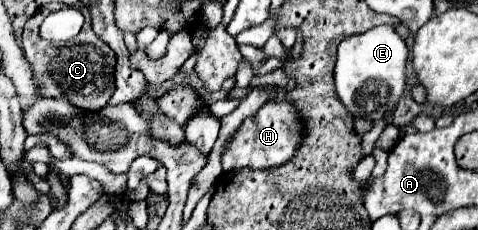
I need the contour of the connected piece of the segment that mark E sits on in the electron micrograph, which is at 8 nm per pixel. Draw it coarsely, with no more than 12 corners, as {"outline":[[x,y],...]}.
{"outline":[[391,24],[339,44],[337,96],[381,120],[405,94],[407,44]]}

